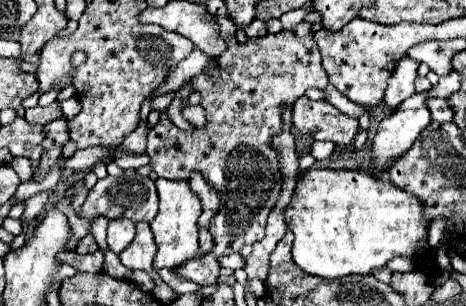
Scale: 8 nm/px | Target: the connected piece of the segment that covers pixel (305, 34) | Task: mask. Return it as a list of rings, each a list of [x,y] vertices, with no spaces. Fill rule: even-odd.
[[[217,16],[217,22],[229,48],[221,56],[211,58],[207,68],[193,78],[193,86],[201,92],[201,106],[207,114],[205,128],[191,132],[177,128],[165,116],[169,104],[167,98],[173,98],[173,94],[163,94],[157,96],[153,104],[153,108],[161,112],[161,120],[147,138],[151,170],[157,176],[167,180],[187,180],[193,172],[201,172],[219,192],[221,206],[209,228],[221,228],[221,244],[217,242],[207,256],[187,260],[173,269],[199,286],[217,282],[217,256],[239,252],[243,244],[253,244],[265,236],[269,212],[281,194],[279,158],[271,140],[283,130],[283,104],[293,108],[297,98],[309,88],[329,86],[329,76],[321,64],[321,54],[309,22],[301,22],[293,30],[281,30],[279,34],[267,34],[261,40],[247,40],[245,44],[237,42],[237,26],[233,20]]]

